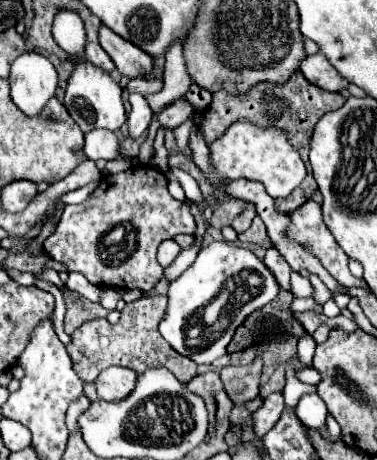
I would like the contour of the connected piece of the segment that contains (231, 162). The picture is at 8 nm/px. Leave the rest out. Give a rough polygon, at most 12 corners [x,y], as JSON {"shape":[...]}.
{"shape":[[238,120],[208,148],[206,178],[262,182],[284,198],[306,176],[284,132]]}

